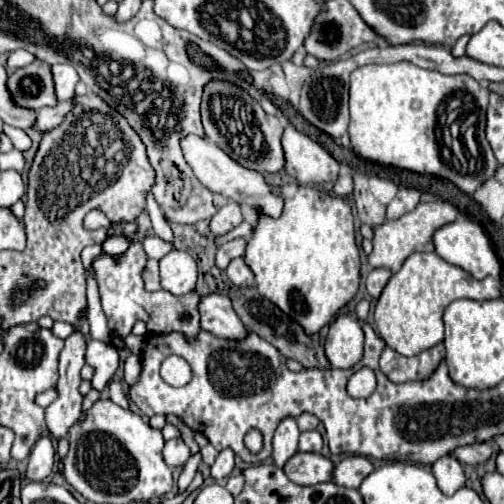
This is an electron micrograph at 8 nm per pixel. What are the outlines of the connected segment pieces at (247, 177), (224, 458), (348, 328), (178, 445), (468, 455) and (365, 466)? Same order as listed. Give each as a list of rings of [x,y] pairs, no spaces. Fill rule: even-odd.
[[[186,134],[184,138],[180,138],[180,148],[182,148],[182,154],[188,162],[188,166],[192,168],[194,176],[212,192],[218,192],[226,198],[232,198],[234,202],[238,204],[248,204],[252,208],[262,208],[262,212],[266,212],[268,216],[272,218],[278,218],[280,212],[282,212],[282,198],[276,196],[270,188],[270,184],[264,180],[262,174],[254,172],[254,170],[248,170],[244,166],[240,166],[238,162],[234,162],[226,152],[222,152],[216,144],[208,142],[206,138],[202,136],[196,136],[196,134]]]
[[[224,448],[218,454],[216,462],[212,464],[212,478],[214,480],[224,480],[232,474],[232,470],[234,470],[234,452],[230,448]]]
[[[338,314],[326,336],[326,356],[332,368],[352,368],[362,358],[362,322],[356,314]]]
[[[176,438],[176,440],[168,440],[166,446],[164,446],[164,460],[170,468],[178,468],[178,466],[184,466],[186,460],[190,458],[190,450],[188,446],[184,444],[182,438]]]
[[[480,442],[480,444],[472,444],[472,446],[458,446],[452,456],[456,456],[462,464],[480,464],[484,460],[488,460],[494,454],[494,448],[490,442]]]
[[[348,456],[334,464],[332,482],[346,488],[358,488],[360,482],[374,470],[372,462],[364,456]]]

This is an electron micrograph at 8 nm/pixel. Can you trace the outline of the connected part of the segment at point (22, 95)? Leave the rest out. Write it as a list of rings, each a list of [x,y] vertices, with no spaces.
[[[34,60],[32,64],[18,68],[8,76],[8,92],[18,106],[40,110],[44,106],[56,104],[54,80],[50,66],[42,60]]]

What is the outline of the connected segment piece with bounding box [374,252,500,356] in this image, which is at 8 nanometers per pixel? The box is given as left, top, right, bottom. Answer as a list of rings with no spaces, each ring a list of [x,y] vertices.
[[[420,252],[420,254],[412,254],[406,258],[406,262],[402,264],[400,272],[392,274],[390,282],[386,284],[382,296],[376,302],[376,312],[374,312],[374,320],[376,320],[376,328],[382,336],[382,340],[386,340],[386,346],[390,346],[392,350],[396,350],[402,356],[412,356],[412,354],[420,354],[420,350],[428,350],[436,344],[444,341],[444,324],[442,324],[442,314],[446,310],[446,306],[458,298],[472,298],[472,300],[494,300],[500,298],[500,280],[488,276],[484,280],[476,280],[472,278],[466,270],[460,270],[458,266],[452,266],[448,262],[444,262],[438,254],[430,252]]]

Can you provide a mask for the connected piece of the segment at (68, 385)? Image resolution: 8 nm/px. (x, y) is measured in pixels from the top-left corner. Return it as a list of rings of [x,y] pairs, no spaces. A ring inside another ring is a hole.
[[[74,330],[64,344],[64,350],[60,352],[60,364],[58,364],[58,398],[46,408],[46,424],[52,436],[58,440],[68,434],[68,428],[80,420],[82,414],[82,400],[78,386],[82,382],[80,370],[84,366],[84,352],[86,352],[86,340],[84,334]]]

